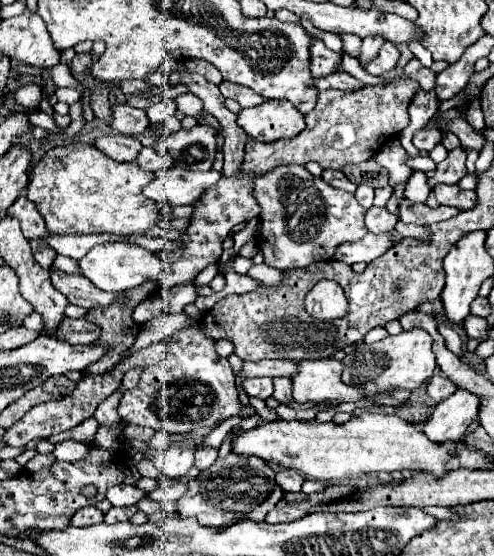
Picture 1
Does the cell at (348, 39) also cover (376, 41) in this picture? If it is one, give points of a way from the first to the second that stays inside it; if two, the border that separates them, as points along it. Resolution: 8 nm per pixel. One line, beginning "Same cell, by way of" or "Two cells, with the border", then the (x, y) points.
Two cells, with the border (358, 59), (361, 55), (362, 39)

